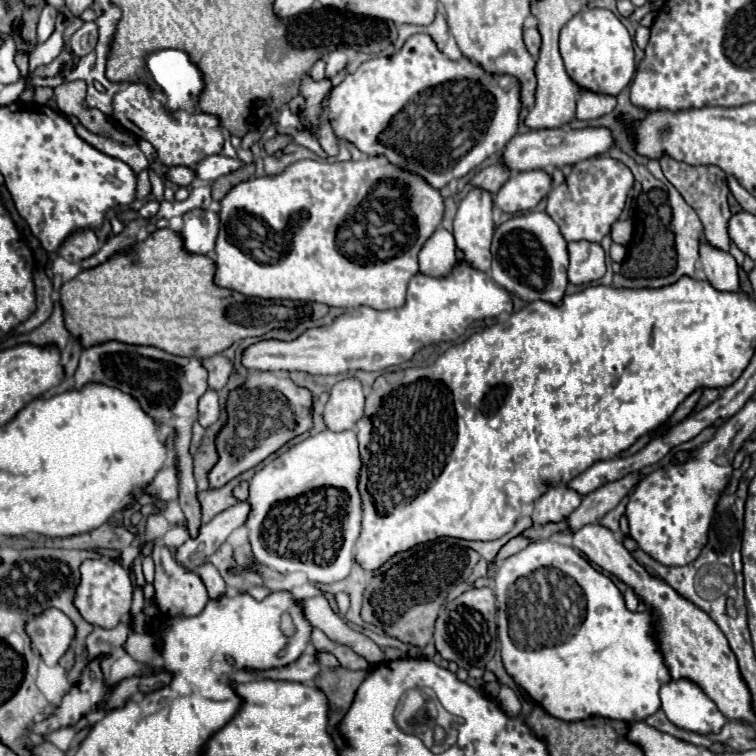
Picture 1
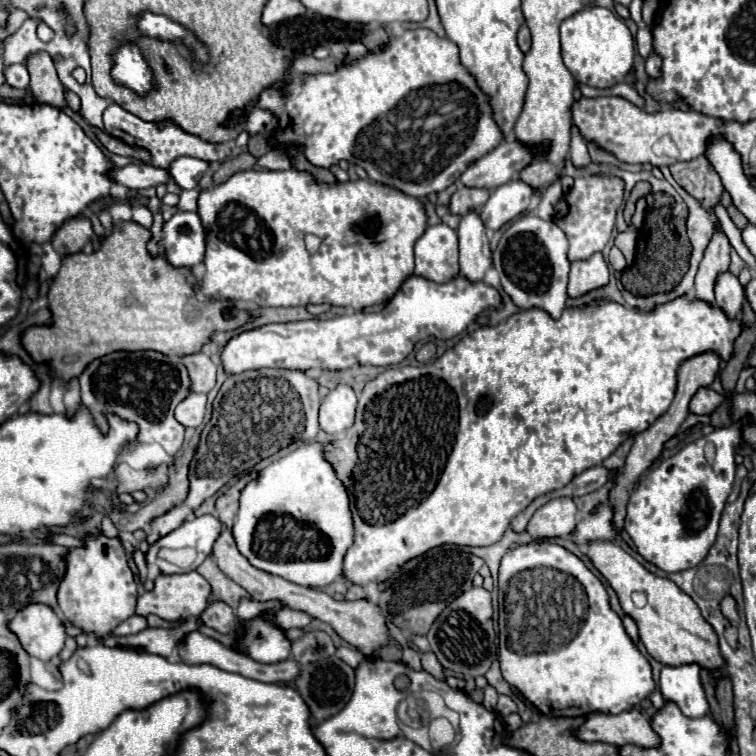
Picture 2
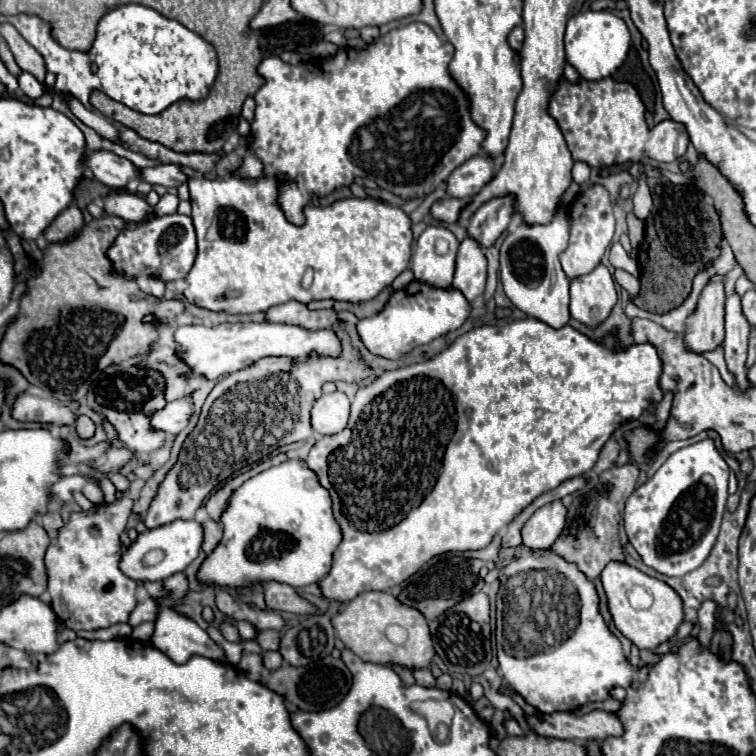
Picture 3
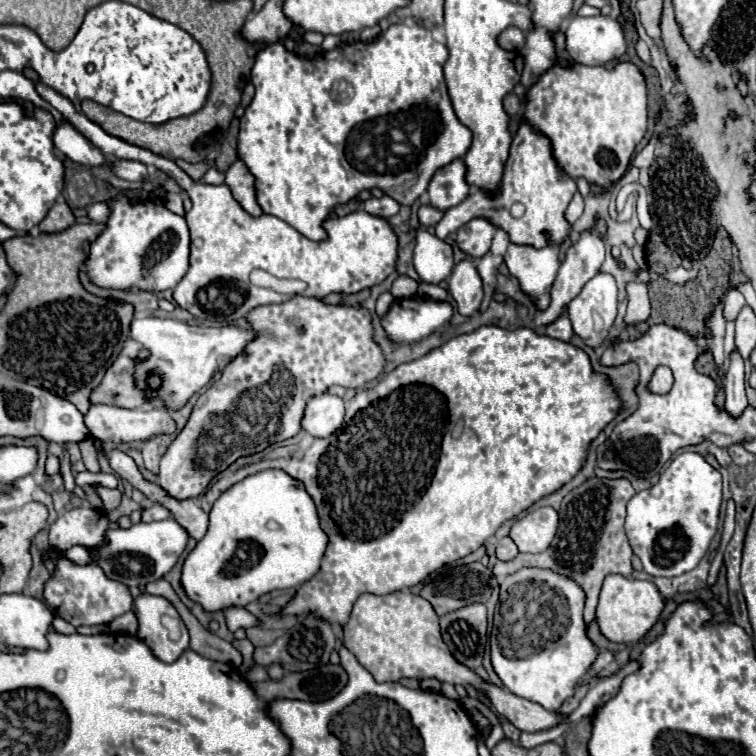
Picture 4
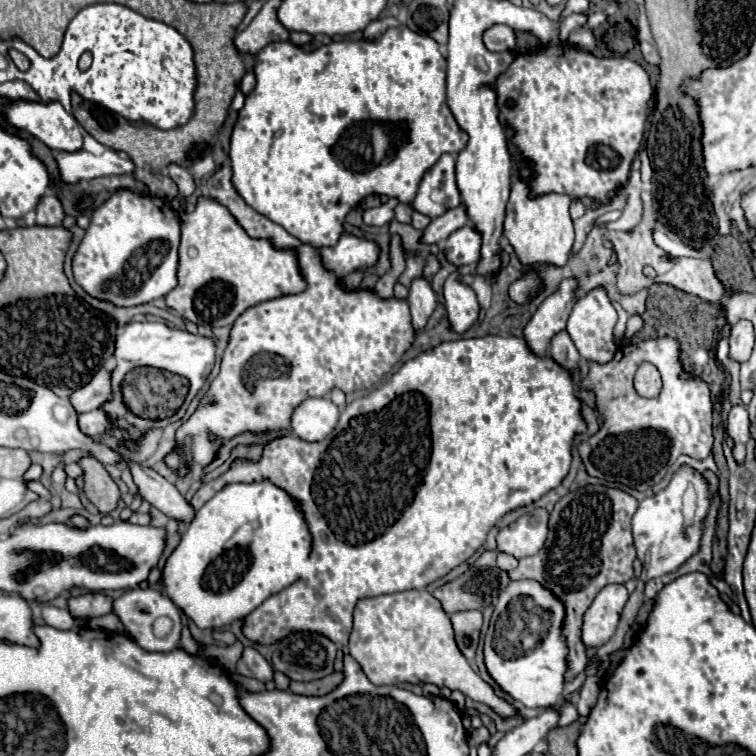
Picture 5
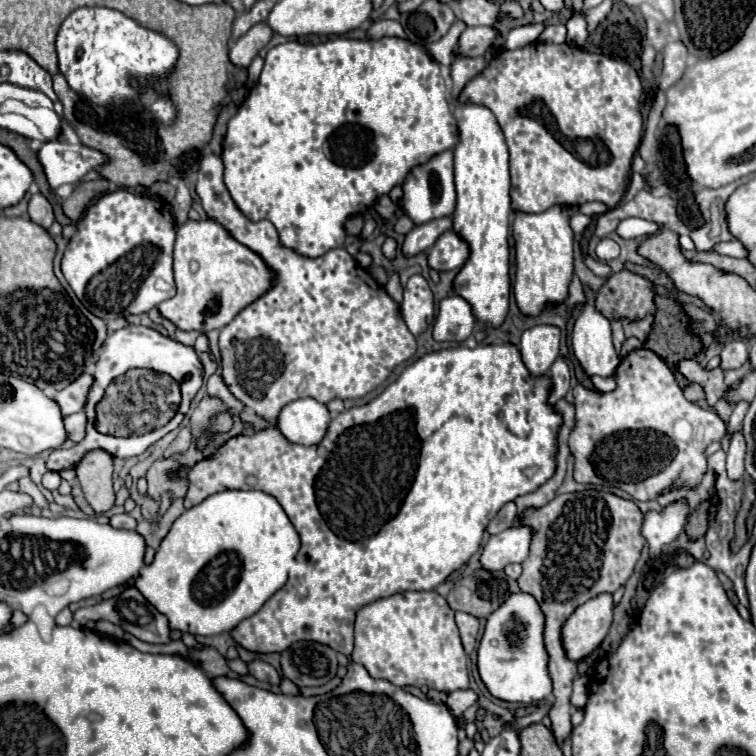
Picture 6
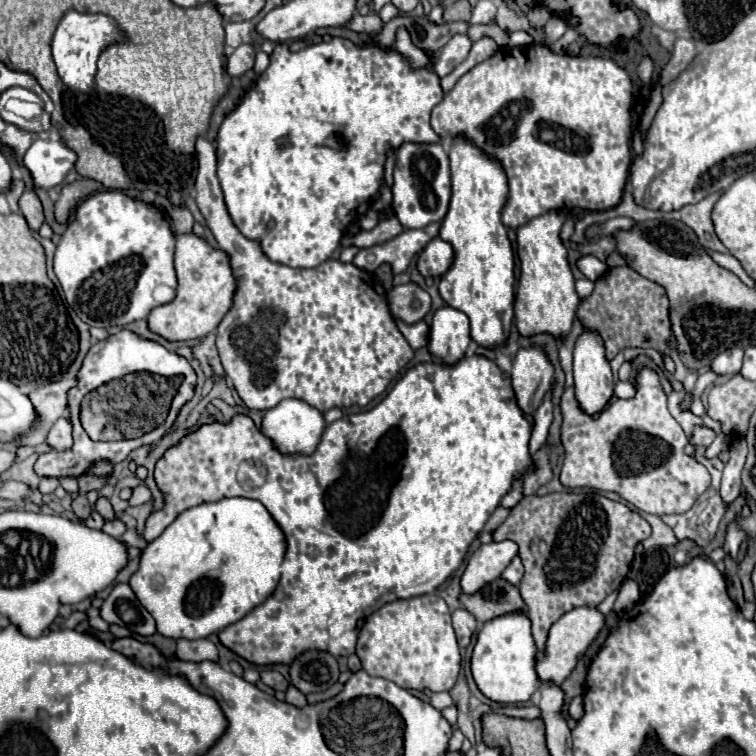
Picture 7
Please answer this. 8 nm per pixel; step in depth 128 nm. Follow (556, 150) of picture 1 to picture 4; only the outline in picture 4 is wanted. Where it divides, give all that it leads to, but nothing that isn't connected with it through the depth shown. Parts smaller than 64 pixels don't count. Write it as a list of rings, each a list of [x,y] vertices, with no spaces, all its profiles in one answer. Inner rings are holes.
[[[456,158],[452,164],[446,164],[444,168],[438,168],[428,184],[428,206],[440,208],[442,212],[460,204],[466,196],[470,186],[464,180],[466,166],[464,160]]]

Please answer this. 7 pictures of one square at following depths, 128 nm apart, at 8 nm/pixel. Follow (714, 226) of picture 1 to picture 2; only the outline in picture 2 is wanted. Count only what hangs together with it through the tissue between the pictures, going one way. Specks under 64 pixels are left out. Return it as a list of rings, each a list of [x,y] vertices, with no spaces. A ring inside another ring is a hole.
[[[698,156],[696,160],[688,162],[676,162],[670,166],[670,172],[674,180],[694,198],[702,200],[704,208],[712,210],[712,206],[718,202],[724,186],[710,166],[710,162],[704,156]],[[714,234],[712,242],[706,248],[704,260],[700,262],[698,274],[696,274],[696,300],[708,300],[708,304],[716,302],[716,296],[712,296],[712,288],[716,286],[716,276],[720,272],[728,272],[730,264],[730,242],[724,234]]]

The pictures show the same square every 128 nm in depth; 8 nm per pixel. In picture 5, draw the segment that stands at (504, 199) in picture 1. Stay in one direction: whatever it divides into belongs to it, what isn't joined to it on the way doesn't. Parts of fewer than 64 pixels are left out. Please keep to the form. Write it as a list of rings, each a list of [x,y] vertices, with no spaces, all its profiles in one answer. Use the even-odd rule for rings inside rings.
[[[466,224],[452,232],[452,236],[448,236],[444,242],[440,242],[440,250],[454,266],[476,264],[480,260],[480,234],[470,224]]]

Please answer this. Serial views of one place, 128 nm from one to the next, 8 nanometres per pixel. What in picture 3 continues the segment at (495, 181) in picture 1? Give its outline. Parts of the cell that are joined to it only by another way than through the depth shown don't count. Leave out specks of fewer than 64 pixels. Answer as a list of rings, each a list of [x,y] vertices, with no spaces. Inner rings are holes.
[[[446,196],[444,200],[438,200],[432,204],[430,208],[430,216],[434,220],[440,220],[440,222],[448,222],[448,224],[454,224],[460,216],[460,208],[464,206],[462,200],[456,200],[456,198],[450,198]]]

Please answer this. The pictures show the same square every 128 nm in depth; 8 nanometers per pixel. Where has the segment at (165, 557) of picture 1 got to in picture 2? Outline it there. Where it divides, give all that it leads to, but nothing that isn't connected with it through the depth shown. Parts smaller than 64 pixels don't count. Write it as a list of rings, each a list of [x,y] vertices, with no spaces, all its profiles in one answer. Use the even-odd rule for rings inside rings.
[[[260,368],[254,372],[228,376],[218,390],[218,396],[214,398],[212,408],[212,418],[204,426],[190,462],[188,496],[172,510],[156,516],[150,522],[150,534],[146,536],[148,544],[154,544],[160,536],[178,528],[198,510],[206,498],[214,496],[232,478],[252,470],[260,460],[276,454],[280,448],[286,448],[296,440],[314,440],[320,430],[318,382],[300,370]],[[198,572],[158,576],[154,590],[152,590],[152,592],[146,592],[144,596],[138,598],[136,614],[138,614],[138,616],[156,614],[156,616],[160,616],[162,620],[168,620],[168,622],[186,620],[186,618],[196,618],[196,616],[200,616],[200,614],[204,612],[210,594],[212,594],[210,584],[208,584]]]

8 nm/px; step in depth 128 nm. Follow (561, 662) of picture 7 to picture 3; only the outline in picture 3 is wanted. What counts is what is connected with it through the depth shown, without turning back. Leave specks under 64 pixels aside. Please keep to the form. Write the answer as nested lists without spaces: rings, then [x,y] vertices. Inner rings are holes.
[[[610,562],[604,572],[602,572],[602,586],[604,586],[604,592],[608,596],[608,610],[610,610],[610,616],[612,616],[612,622],[616,626],[616,630],[626,636],[634,646],[638,646],[640,650],[646,648],[646,650],[654,650],[660,642],[672,638],[684,618],[684,612],[682,612],[682,600],[680,596],[662,580],[656,580],[656,578],[650,578],[646,574],[642,574],[640,570],[628,566],[628,564],[618,564],[618,562]],[[632,586],[646,586],[648,590],[652,590],[652,596],[654,596],[654,602],[652,602],[652,608],[646,608],[646,610],[636,610],[630,606],[628,602],[628,590]]]

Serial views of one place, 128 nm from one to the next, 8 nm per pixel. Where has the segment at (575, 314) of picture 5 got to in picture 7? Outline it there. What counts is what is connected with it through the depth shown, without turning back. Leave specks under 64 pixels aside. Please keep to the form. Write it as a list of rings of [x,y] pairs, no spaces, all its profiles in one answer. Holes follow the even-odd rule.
[[[582,332],[574,348],[574,394],[582,412],[600,414],[614,396],[612,370],[604,356],[602,338],[596,332]]]

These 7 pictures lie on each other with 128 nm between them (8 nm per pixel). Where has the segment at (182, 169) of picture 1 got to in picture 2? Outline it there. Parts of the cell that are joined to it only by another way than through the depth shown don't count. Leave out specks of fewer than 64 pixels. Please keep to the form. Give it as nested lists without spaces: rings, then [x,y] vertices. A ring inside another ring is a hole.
[[[126,164],[122,168],[108,170],[108,176],[112,182],[126,186],[130,190],[142,190],[142,188],[158,186],[162,182],[170,182],[168,170],[154,168],[150,164]]]

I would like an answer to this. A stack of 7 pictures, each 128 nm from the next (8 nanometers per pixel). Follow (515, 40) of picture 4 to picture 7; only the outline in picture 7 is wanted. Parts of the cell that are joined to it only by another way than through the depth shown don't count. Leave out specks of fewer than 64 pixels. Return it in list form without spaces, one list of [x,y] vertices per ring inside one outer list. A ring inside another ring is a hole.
[[[466,34],[452,36],[452,40],[436,54],[436,58],[432,58],[432,70],[440,78],[450,74],[454,70],[454,66],[458,66],[468,56],[470,46],[472,46],[472,42],[468,40]]]

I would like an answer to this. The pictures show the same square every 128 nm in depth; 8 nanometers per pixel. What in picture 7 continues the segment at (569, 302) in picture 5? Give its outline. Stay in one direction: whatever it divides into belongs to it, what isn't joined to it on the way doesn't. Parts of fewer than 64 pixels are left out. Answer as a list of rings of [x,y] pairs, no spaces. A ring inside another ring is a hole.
[[[540,348],[520,350],[512,368],[512,388],[518,408],[532,416],[552,386],[552,366]]]

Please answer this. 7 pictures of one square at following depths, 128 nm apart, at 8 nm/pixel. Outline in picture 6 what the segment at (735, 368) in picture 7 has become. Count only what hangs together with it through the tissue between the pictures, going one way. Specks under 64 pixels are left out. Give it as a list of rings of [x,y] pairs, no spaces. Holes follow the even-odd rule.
[[[740,340],[728,342],[728,344],[724,346],[724,350],[720,352],[720,368],[722,368],[722,370],[740,368],[746,360],[748,360],[748,348],[746,348],[744,342],[740,342]]]

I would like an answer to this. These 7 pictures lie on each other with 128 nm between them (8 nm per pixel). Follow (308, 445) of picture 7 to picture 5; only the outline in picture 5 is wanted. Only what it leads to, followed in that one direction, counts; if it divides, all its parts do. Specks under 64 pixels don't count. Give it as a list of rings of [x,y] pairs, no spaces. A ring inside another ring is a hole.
[[[306,398],[292,414],[290,430],[306,440],[324,440],[338,422],[338,408],[328,398]]]

